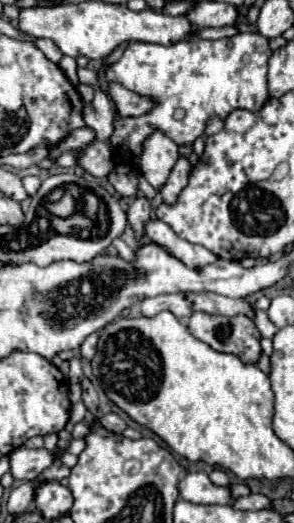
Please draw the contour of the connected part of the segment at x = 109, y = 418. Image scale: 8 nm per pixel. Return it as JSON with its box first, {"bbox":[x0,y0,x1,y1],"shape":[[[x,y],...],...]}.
{"bbox":[101,414,127,432],"shape":[[[105,414],[105,416],[101,416],[101,424],[107,428],[107,430],[111,430],[111,432],[123,432],[125,428],[127,428],[127,424],[125,424],[125,420],[121,418],[121,416],[117,416],[117,414]]]}

